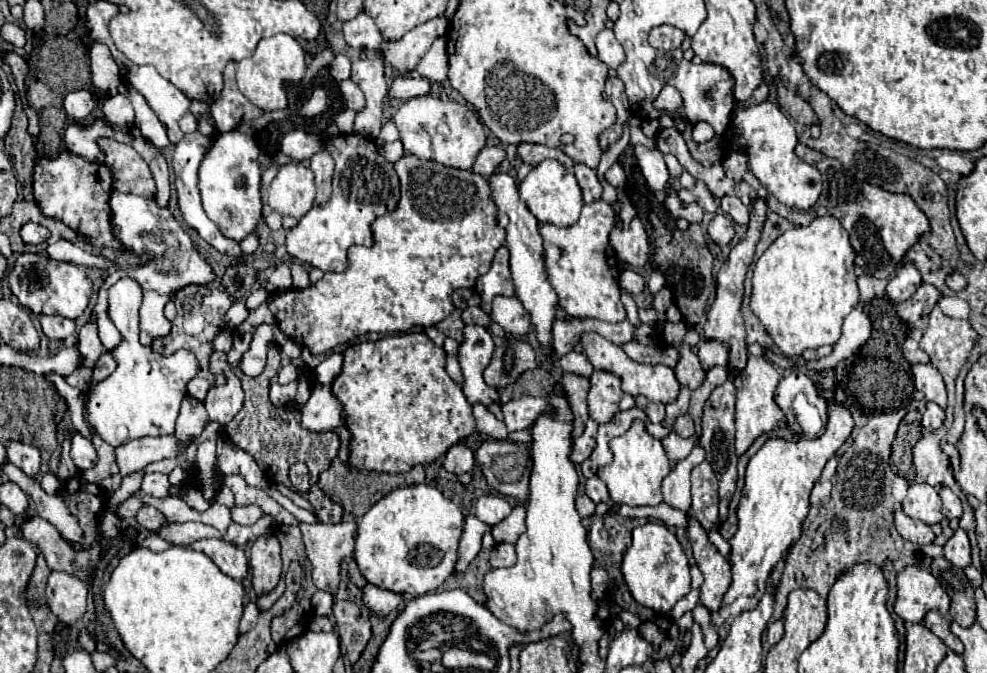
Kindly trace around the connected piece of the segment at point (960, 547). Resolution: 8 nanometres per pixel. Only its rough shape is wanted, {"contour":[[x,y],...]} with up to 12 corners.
{"contour":[[964,529],[946,541],[944,557],[960,569],[970,565],[970,543]]}

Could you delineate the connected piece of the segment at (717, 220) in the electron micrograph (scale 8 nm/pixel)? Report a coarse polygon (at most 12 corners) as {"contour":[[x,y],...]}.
{"contour":[[718,213],[708,225],[708,235],[718,247],[734,237],[734,221]]}

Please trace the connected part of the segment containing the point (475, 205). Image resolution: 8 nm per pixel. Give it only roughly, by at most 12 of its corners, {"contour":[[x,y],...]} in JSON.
{"contour":[[406,153],[344,273],[268,297],[312,353],[436,325],[506,243],[488,179]]}

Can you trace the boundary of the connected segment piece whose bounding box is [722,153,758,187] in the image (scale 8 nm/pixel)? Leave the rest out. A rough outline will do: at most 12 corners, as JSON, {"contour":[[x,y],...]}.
{"contour":[[728,153],[722,161],[730,177],[758,187],[756,177],[746,171],[746,155]]}

